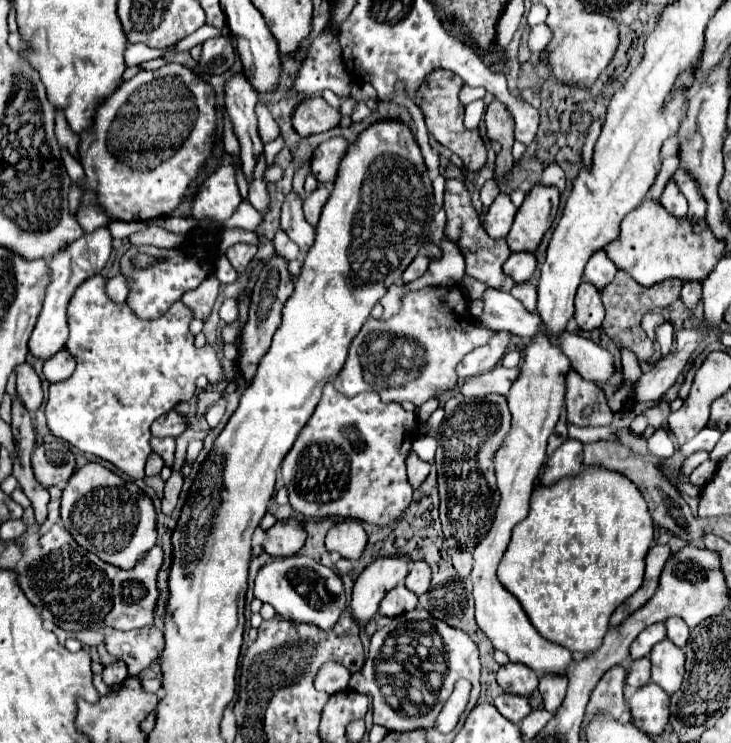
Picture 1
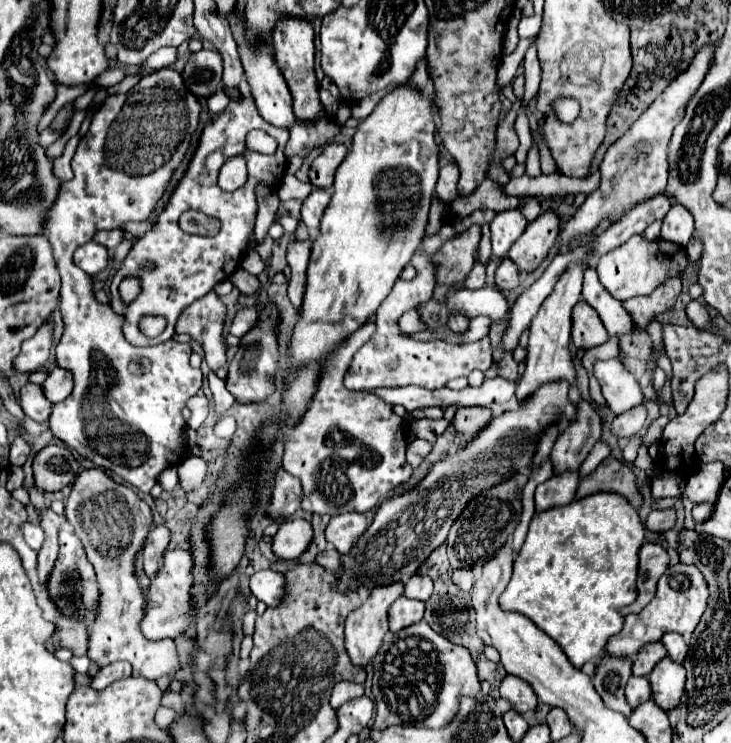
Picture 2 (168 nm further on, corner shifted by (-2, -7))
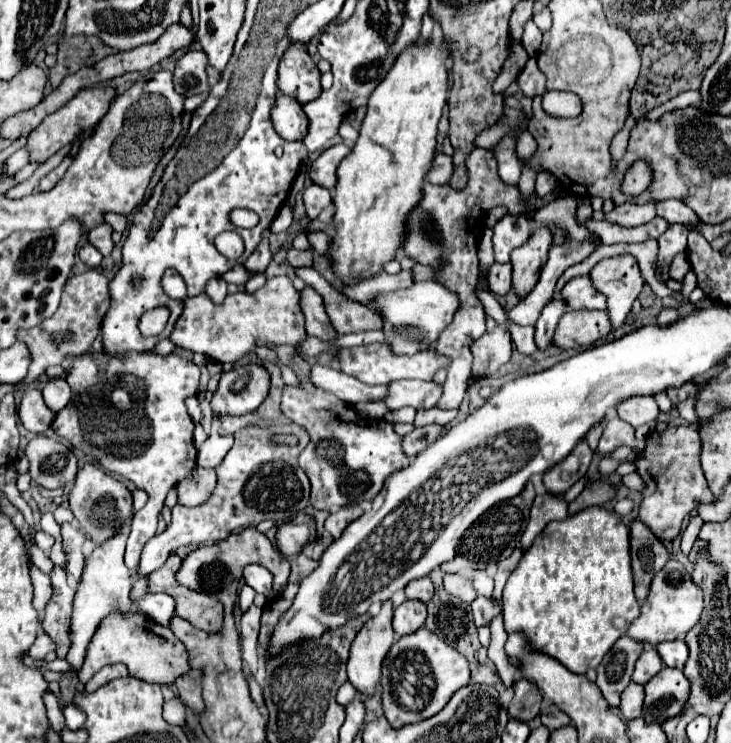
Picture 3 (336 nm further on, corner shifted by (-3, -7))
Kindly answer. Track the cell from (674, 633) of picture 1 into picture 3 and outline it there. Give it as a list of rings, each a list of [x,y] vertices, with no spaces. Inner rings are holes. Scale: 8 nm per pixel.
[[[675,639],[675,641],[663,641],[661,645],[657,645],[657,653],[661,655],[661,659],[667,667],[683,669],[687,655],[689,655],[689,649],[687,649],[685,641]]]

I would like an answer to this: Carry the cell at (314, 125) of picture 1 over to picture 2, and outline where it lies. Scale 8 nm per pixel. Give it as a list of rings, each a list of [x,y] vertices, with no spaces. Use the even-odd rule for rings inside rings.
[[[284,17],[274,29],[274,61],[284,75],[290,93],[294,97],[294,113],[298,121],[306,121],[308,117],[314,119],[322,111],[322,103],[318,97],[318,79],[314,73],[314,29],[308,21]]]

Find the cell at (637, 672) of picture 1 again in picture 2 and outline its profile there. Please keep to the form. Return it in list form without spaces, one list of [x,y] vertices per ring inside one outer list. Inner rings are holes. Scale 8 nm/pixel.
[[[630,677],[628,685],[626,685],[626,701],[632,709],[636,709],[640,703],[648,701],[652,695],[650,691],[650,683],[646,677]]]

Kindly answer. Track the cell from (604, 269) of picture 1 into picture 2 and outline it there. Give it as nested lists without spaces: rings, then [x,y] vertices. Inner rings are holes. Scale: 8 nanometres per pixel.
[[[588,267],[588,271],[584,271],[582,299],[592,309],[596,309],[608,335],[624,335],[624,333],[632,331],[630,315],[626,313],[622,303],[604,289],[604,285],[598,281],[598,273],[594,267]]]

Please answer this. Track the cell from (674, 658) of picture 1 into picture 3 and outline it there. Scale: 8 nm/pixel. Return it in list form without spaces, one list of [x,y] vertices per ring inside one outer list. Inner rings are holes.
[[[663,667],[645,685],[643,719],[647,723],[663,723],[681,713],[689,697],[689,681],[681,669]]]

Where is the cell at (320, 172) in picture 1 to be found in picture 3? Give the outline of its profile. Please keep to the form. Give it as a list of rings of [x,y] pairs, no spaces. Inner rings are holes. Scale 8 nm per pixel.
[[[339,143],[339,145],[333,145],[333,147],[325,149],[311,165],[311,173],[309,173],[311,181],[331,191],[335,187],[335,183],[337,183],[337,175],[335,175],[337,165],[349,153],[351,153],[351,149],[345,143]]]

